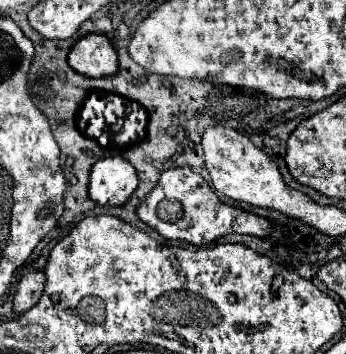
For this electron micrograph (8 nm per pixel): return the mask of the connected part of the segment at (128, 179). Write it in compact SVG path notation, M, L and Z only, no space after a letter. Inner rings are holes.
M108 156L92 166L88 194L96 204L122 206L136 188L138 174L128 160L120 156Z

